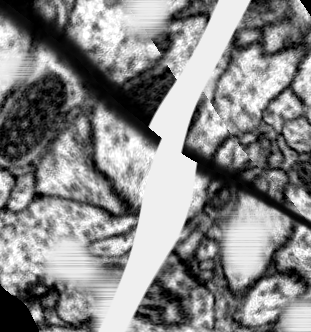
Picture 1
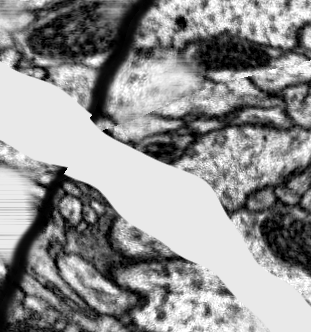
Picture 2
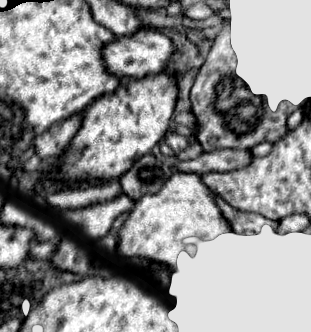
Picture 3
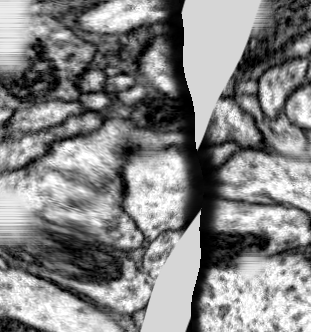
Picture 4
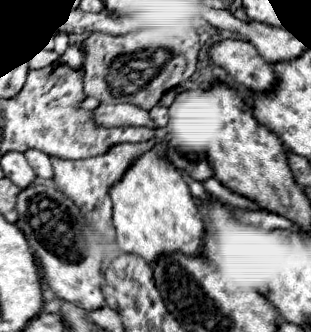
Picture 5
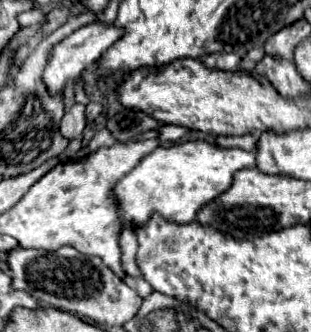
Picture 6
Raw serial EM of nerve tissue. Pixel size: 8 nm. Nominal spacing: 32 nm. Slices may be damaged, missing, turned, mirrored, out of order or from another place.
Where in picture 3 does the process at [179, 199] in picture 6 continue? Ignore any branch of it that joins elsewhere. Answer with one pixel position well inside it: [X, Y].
[184, 225]

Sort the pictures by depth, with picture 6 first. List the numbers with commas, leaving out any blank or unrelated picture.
6, 2, 4, 5, 1, 3

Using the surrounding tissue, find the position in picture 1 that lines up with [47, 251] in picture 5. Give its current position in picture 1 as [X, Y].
[26, 88]

